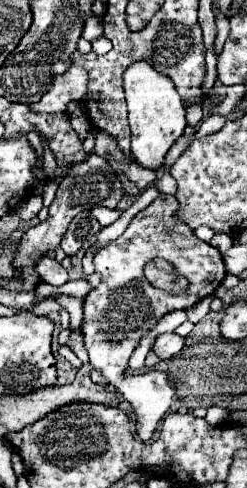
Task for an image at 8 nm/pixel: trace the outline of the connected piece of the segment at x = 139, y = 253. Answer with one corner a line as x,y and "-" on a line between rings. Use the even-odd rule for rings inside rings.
159,194
159,198
155,198
131,220
129,228
117,240
103,246
93,258
95,270
103,276
103,282
85,298
81,332
85,336
85,348
89,352
91,366
105,378
115,378
119,372
127,370
129,356
133,354
139,338
143,338
161,316
173,310
187,310
201,298
211,296
227,274
221,252
199,240
189,226
177,220
177,208
179,202
175,196
-
153,258
165,258
173,262
189,280
187,290
173,294
153,288
143,276
143,266

